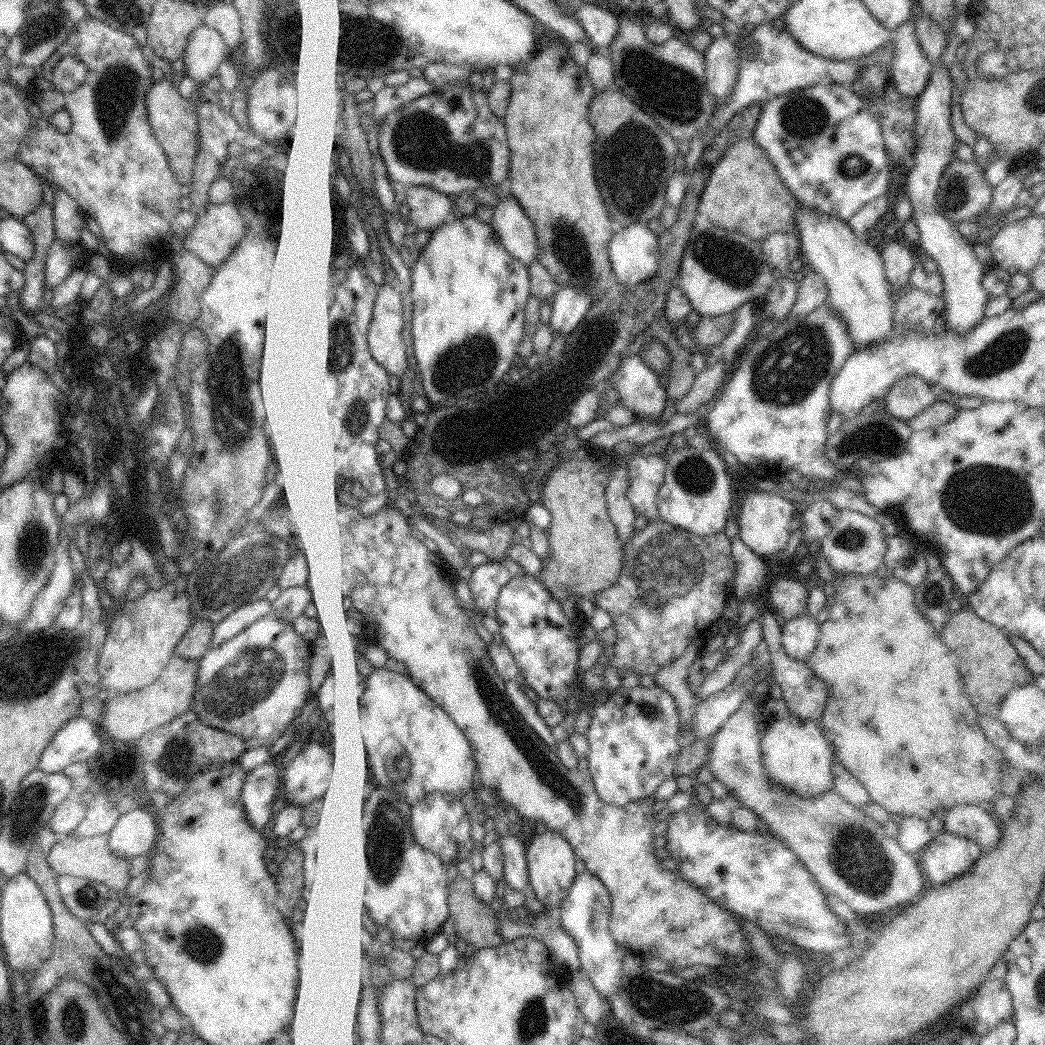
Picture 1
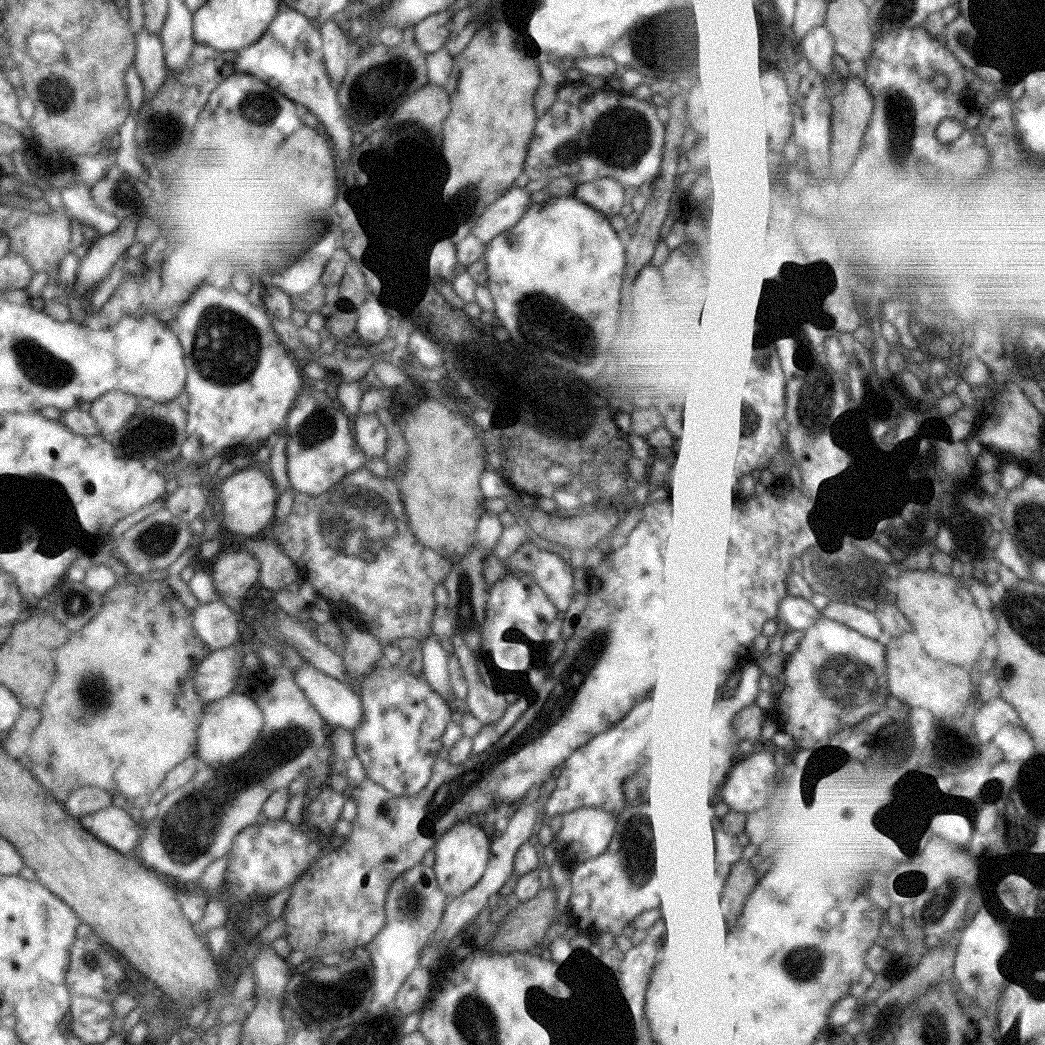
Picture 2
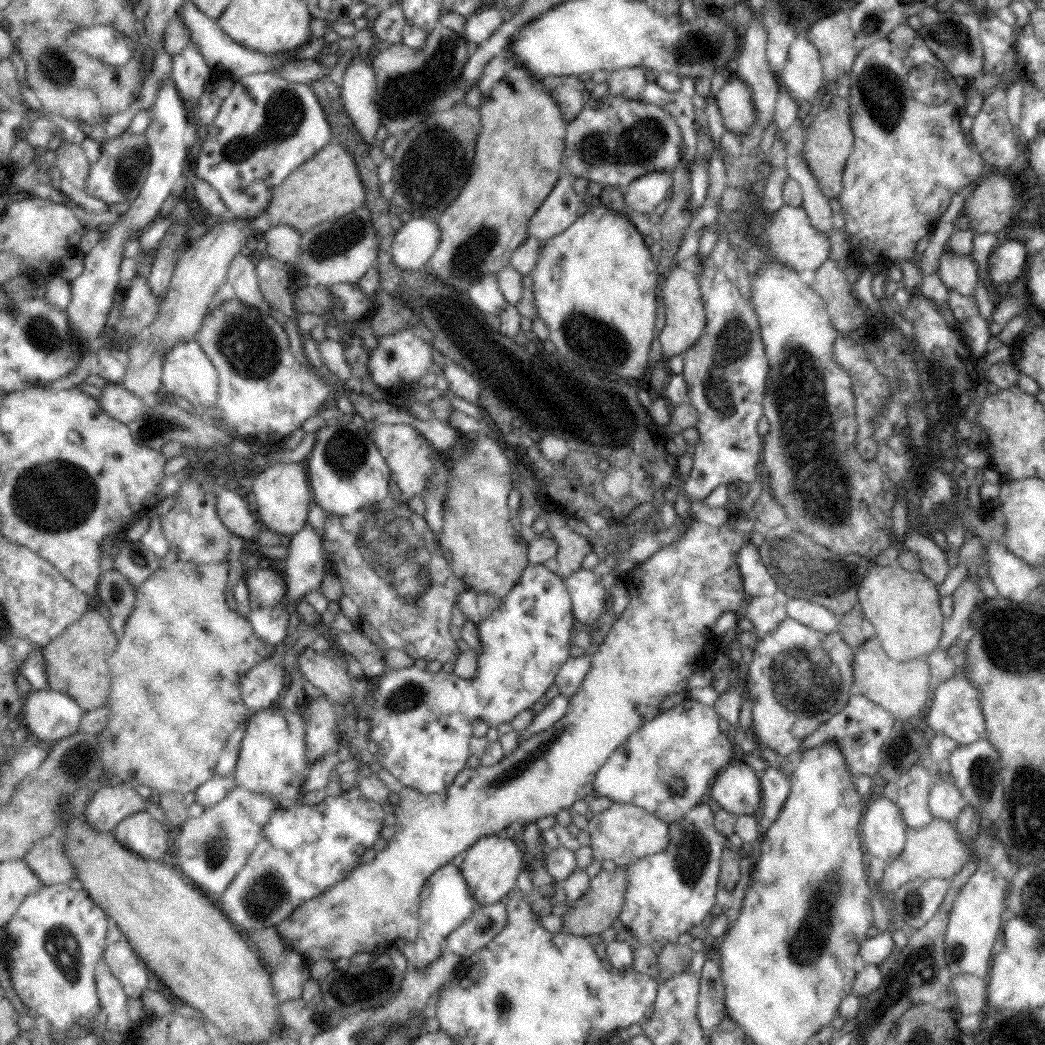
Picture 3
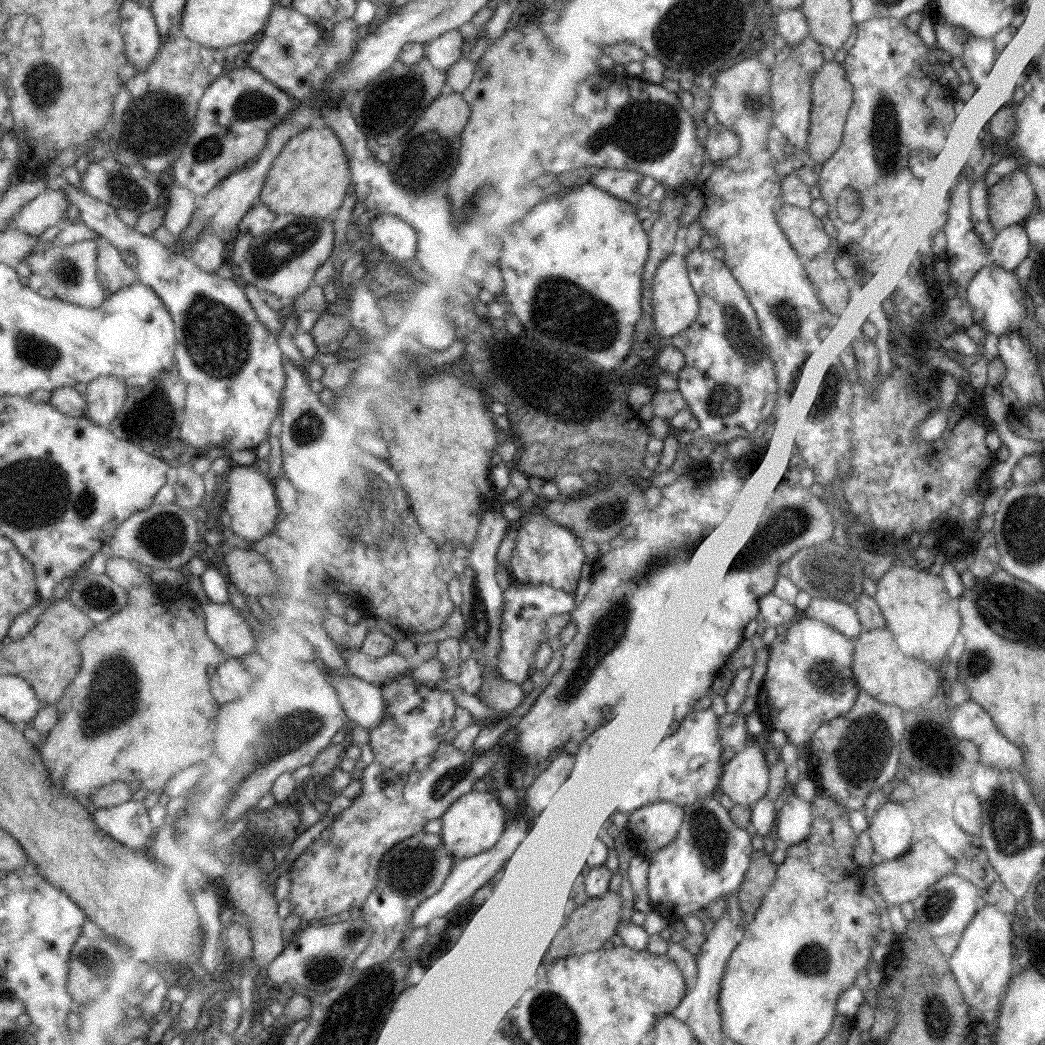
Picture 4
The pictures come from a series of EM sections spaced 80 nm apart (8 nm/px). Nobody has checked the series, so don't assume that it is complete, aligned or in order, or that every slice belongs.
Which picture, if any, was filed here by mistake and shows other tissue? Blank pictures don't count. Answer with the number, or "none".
none

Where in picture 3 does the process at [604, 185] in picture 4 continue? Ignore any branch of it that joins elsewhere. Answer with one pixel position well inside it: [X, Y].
[646, 194]

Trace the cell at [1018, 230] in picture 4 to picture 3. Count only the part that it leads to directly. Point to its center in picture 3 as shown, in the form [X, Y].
[1006, 265]

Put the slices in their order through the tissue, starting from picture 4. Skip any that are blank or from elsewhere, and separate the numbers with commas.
4, 2, 1, 3

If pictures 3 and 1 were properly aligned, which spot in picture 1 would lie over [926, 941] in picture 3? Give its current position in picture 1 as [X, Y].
[70, 928]

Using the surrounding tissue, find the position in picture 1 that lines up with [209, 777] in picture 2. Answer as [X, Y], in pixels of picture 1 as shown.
[824, 797]

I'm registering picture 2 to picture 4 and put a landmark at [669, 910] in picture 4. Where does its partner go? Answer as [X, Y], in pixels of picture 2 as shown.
[591, 918]

